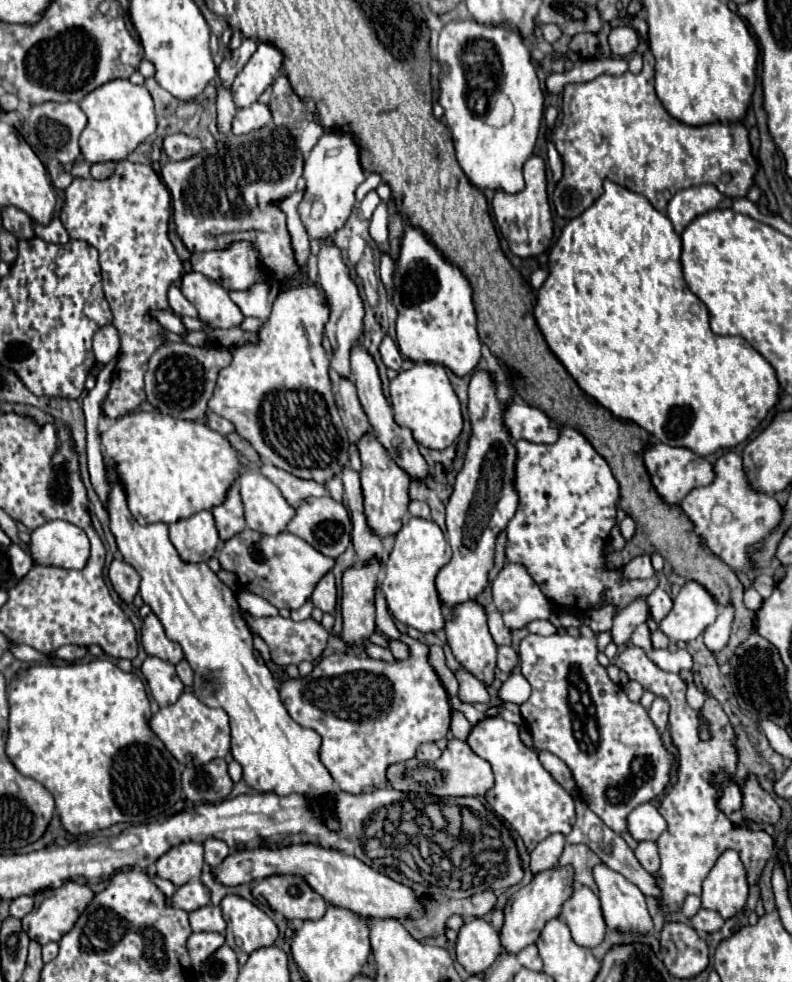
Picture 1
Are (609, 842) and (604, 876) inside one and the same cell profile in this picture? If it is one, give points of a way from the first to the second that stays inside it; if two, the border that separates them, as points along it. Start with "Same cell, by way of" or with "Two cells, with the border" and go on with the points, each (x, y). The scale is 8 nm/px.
Two cells, with the border (601, 862), (605, 863), (605, 866), (610, 867), (612, 871), (621, 873), (628, 881), (634, 883), (646, 898)

